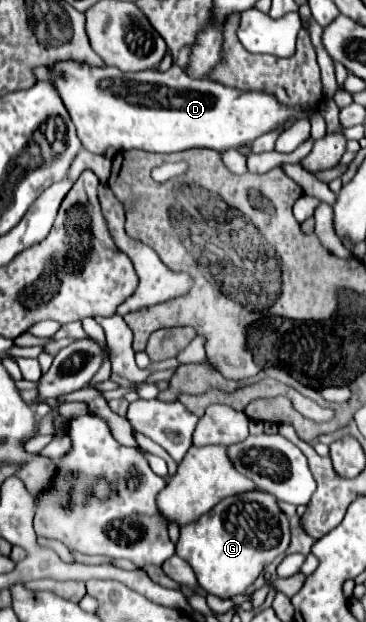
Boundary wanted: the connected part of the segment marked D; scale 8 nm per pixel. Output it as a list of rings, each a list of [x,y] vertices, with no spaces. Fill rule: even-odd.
[[[60,62],[56,72],[58,78],[54,80],[54,86],[70,112],[82,146],[92,154],[102,154],[108,146],[114,146],[116,150],[138,148],[146,152],[180,152],[188,148],[212,148],[218,152],[236,150],[252,144],[266,132],[274,132],[290,118],[310,118],[316,112],[312,106],[286,106],[268,92],[242,92],[214,80],[192,80],[178,64],[172,64],[170,70],[162,74],[156,70],[122,72],[114,66],[94,68],[80,62]]]

